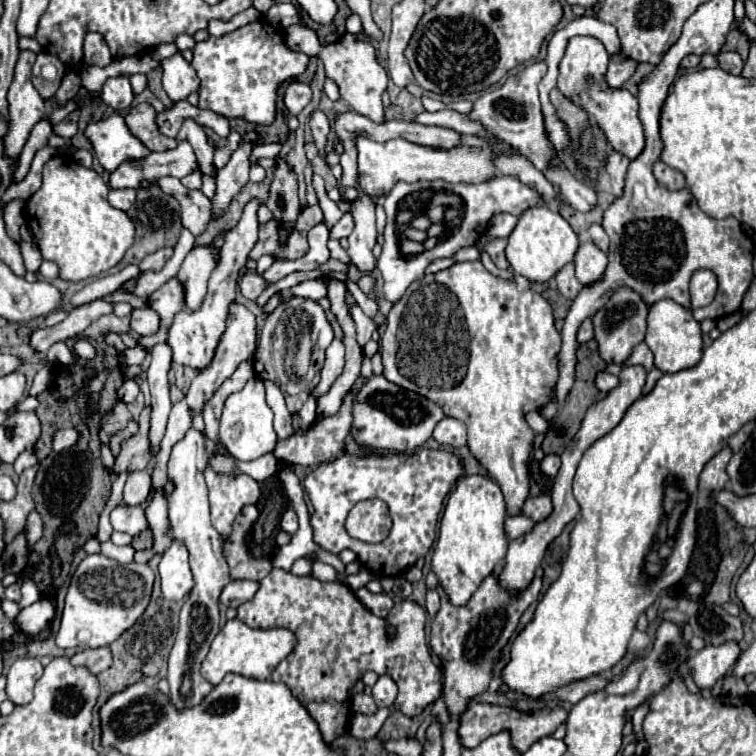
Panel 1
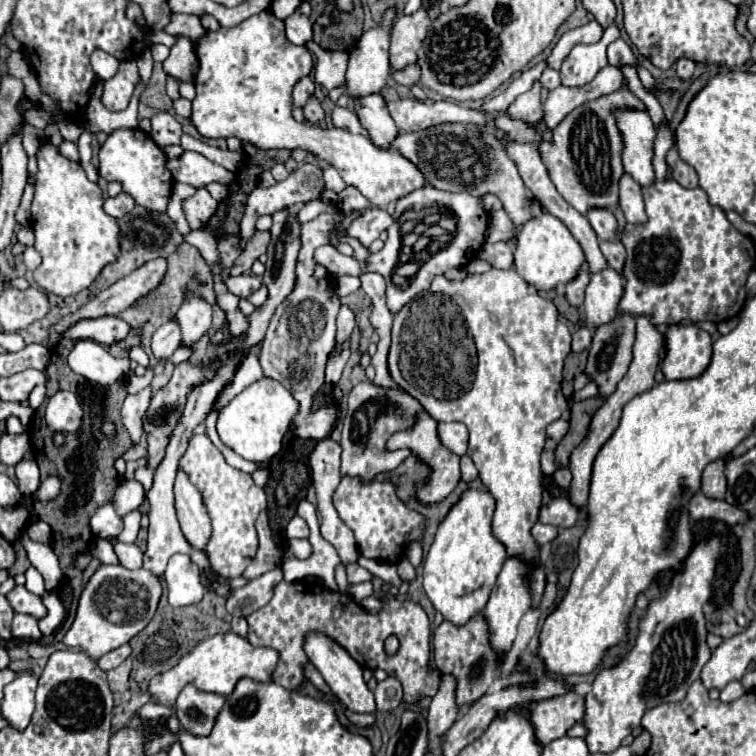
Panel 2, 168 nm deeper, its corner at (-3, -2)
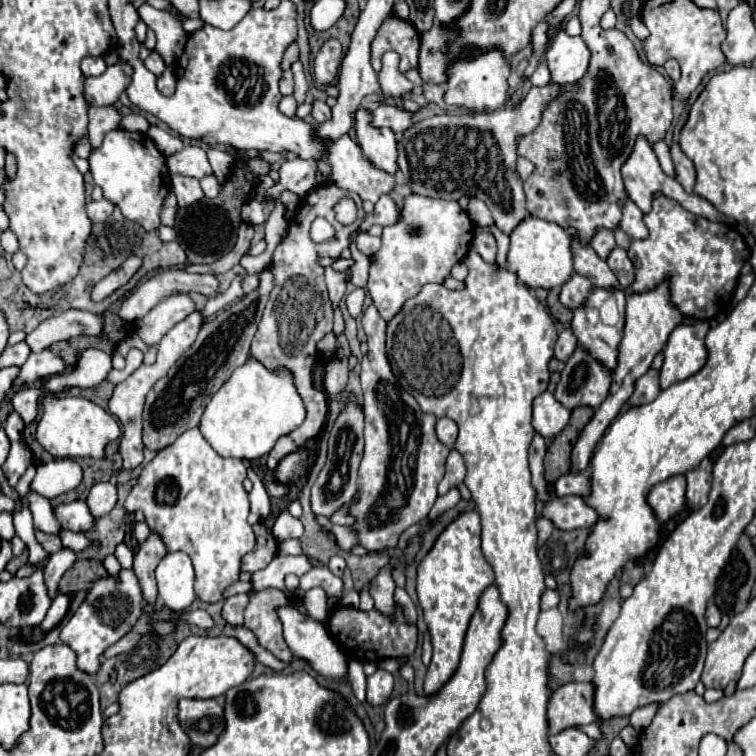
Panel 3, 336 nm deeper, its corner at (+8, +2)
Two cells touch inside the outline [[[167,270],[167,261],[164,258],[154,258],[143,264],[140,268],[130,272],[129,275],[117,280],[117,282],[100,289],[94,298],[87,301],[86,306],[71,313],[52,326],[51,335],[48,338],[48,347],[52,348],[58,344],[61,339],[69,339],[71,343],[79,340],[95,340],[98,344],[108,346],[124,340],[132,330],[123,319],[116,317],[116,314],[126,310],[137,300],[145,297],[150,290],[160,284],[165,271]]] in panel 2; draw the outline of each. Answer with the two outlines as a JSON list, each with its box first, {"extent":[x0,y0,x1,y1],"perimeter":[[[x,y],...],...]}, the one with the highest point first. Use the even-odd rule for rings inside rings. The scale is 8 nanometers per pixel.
[{"extent":[48,258,167,348],"perimeter":[[[154,258],[149,260],[146,264],[143,264],[140,268],[130,272],[129,275],[117,280],[117,282],[108,286],[108,288],[100,289],[98,294],[94,298],[87,301],[86,306],[82,306],[79,310],[71,313],[54,324],[52,326],[51,335],[48,338],[48,347],[52,348],[58,344],[62,339],[63,332],[69,328],[69,326],[75,324],[75,322],[82,320],[83,318],[101,318],[101,316],[116,316],[119,312],[126,310],[137,300],[145,297],[150,290],[157,287],[160,284],[165,271],[167,270],[167,261],[164,258]]]},{"extent":[62,316,132,346],"perimeter":[[[101,316],[101,318],[83,318],[69,326],[63,332],[62,339],[71,343],[79,340],[95,340],[98,344],[108,346],[124,340],[132,330],[123,319],[116,316]]]}]

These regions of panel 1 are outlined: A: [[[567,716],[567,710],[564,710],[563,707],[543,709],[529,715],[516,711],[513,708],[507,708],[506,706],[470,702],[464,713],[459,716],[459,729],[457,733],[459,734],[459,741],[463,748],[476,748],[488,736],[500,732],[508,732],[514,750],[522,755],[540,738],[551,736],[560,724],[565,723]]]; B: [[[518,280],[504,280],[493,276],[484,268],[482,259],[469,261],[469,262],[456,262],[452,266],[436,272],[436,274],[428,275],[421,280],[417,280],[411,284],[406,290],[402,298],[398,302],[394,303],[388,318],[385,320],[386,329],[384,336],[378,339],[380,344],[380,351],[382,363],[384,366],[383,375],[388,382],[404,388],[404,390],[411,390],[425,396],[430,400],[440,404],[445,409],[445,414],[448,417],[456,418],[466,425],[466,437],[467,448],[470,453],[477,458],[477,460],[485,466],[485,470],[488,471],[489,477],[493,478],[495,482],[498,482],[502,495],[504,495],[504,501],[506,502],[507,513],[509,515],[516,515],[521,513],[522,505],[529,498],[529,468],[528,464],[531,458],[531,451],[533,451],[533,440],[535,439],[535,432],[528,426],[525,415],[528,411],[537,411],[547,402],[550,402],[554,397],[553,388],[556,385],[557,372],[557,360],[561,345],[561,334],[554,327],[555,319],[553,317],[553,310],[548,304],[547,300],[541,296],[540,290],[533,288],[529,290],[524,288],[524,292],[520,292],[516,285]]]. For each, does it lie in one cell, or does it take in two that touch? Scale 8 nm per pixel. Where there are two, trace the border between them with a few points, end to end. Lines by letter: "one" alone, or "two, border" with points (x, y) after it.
A: one
B: one

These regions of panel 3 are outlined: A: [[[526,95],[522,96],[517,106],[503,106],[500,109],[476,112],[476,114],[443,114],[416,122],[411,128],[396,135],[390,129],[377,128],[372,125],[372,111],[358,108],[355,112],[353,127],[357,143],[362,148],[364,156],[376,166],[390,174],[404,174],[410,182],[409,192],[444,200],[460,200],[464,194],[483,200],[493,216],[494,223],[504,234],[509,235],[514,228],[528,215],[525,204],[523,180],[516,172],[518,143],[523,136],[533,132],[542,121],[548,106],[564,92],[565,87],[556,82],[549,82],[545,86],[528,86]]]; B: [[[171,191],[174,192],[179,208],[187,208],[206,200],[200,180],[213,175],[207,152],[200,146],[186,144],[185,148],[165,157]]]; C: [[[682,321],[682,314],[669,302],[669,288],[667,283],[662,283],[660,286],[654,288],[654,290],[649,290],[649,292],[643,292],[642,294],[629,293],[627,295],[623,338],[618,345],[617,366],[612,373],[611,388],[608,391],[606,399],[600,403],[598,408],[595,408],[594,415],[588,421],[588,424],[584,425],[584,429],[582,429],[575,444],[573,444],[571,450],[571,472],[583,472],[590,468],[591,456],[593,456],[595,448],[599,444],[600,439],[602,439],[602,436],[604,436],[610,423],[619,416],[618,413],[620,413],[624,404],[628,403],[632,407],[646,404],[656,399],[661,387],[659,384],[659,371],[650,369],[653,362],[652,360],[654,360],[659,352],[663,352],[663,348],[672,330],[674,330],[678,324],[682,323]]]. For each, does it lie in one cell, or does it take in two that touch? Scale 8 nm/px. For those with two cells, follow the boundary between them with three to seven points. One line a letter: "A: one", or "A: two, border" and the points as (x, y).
A: two, border (397, 136), (396, 167), (398, 173)
B: two, border (170, 176), (172, 174), (179, 174), (195, 177), (199, 181)
C: two, border (649, 369), (635, 382), (627, 402)

